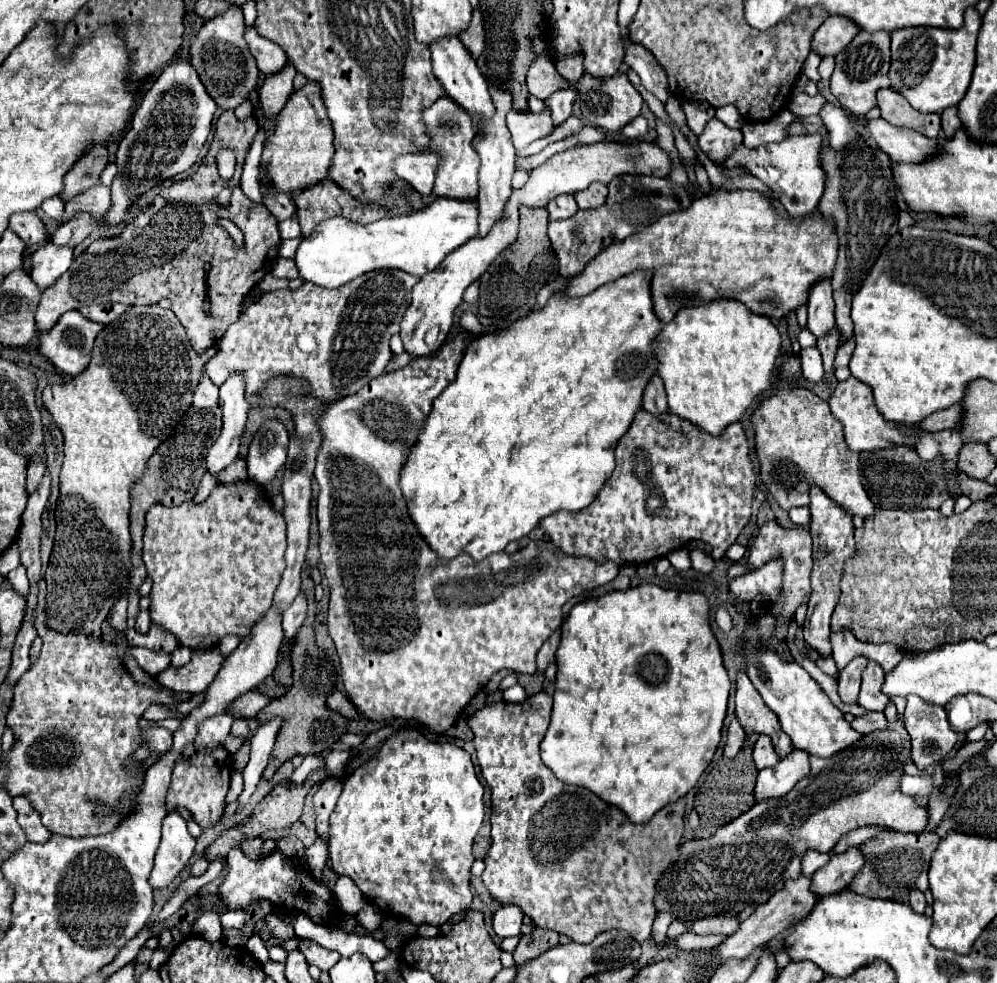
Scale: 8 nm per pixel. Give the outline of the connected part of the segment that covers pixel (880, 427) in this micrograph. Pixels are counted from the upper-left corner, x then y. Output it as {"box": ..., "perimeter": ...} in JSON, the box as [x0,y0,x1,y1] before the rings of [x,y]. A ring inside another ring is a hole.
{"box":[828,376,922,452],"perimeter":[[[850,376],[844,382],[838,382],[834,394],[828,400],[832,414],[844,424],[844,438],[846,444],[852,452],[864,452],[864,450],[880,450],[880,448],[892,448],[892,446],[912,446],[916,442],[918,432],[922,432],[922,428],[918,426],[910,426],[910,428],[894,428],[892,422],[884,420],[880,416],[880,412],[876,410],[874,398],[872,398],[872,388],[858,382],[854,376]]]}

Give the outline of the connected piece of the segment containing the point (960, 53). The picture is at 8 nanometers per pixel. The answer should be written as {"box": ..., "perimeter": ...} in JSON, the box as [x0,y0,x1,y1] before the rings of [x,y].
{"box":[890,8,980,114],"perimeter":[[[976,8],[966,10],[964,26],[960,30],[942,30],[932,26],[894,30],[890,66],[892,88],[896,92],[902,92],[902,96],[906,96],[906,100],[918,112],[940,114],[948,106],[956,106],[964,98],[972,78],[978,30],[980,14],[976,12]]]}

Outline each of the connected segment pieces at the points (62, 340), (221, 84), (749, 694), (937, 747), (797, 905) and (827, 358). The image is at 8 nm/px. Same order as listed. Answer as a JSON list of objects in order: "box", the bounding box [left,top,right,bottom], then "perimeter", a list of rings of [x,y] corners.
[{"box":[38,310,104,376],"perimeter":[[[78,310],[66,312],[50,332],[38,336],[40,338],[40,354],[48,362],[52,362],[58,370],[62,370],[64,374],[78,376],[90,364],[90,354],[92,354],[92,348],[94,348],[94,340],[102,330],[104,330],[104,324],[84,318]]]},{"box":[190,6,260,112],"perimeter":[[[232,6],[224,14],[208,20],[196,34],[190,48],[190,62],[196,68],[206,92],[222,112],[236,110],[250,98],[250,92],[254,92],[258,86],[260,72],[244,40],[244,32],[246,24],[242,18],[242,10],[238,6]]]},{"box":[736,672,794,758],"perimeter":[[[738,672],[736,680],[736,718],[744,726],[746,734],[766,734],[772,738],[772,746],[778,754],[778,758],[786,758],[792,750],[794,744],[792,740],[782,732],[778,718],[774,712],[764,704],[764,700],[754,692],[754,686],[750,684],[746,672]]]},{"box":[904,694,958,770],"perimeter":[[[910,694],[904,712],[904,726],[912,738],[914,764],[924,770],[940,762],[956,744],[958,734],[950,728],[942,706],[928,704]]]},{"box":[714,876,818,966],"perimeter":[[[800,876],[800,878],[796,878],[796,880],[788,880],[788,882],[784,884],[784,888],[778,890],[768,902],[764,902],[762,906],[758,906],[758,910],[756,910],[748,920],[744,920],[744,922],[740,924],[740,928],[738,928],[732,936],[728,936],[728,938],[724,940],[724,944],[720,944],[718,948],[714,948],[714,950],[718,952],[718,956],[716,956],[716,966],[720,966],[720,964],[722,964],[724,960],[728,960],[728,958],[744,960],[754,948],[768,944],[774,936],[778,936],[778,934],[784,932],[786,928],[790,928],[790,926],[794,926],[796,922],[800,922],[800,920],[808,914],[808,910],[816,904],[816,900],[818,900],[816,894],[810,892],[810,878]]]},{"box":[818,328,840,376],"perimeter":[[[834,328],[834,332],[830,332],[830,336],[822,338],[822,342],[818,342],[818,350],[824,358],[824,370],[828,376],[832,376],[832,372],[834,372],[834,356],[836,356],[838,340],[840,340],[840,336],[836,334],[836,328]]]}]

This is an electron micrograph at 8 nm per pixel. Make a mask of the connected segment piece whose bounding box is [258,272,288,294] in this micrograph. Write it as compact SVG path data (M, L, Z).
M270 272L258 282L258 288L260 292L272 292L272 290L282 290L282 288L288 288L288 280L280 280L280 278L274 278Z

